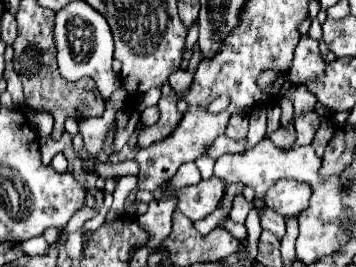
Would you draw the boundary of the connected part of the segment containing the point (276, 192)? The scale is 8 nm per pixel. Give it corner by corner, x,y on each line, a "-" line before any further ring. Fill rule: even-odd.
281,178
265,194
265,204
283,218
289,218
299,216
309,206
309,198
311,198
309,184
291,178

